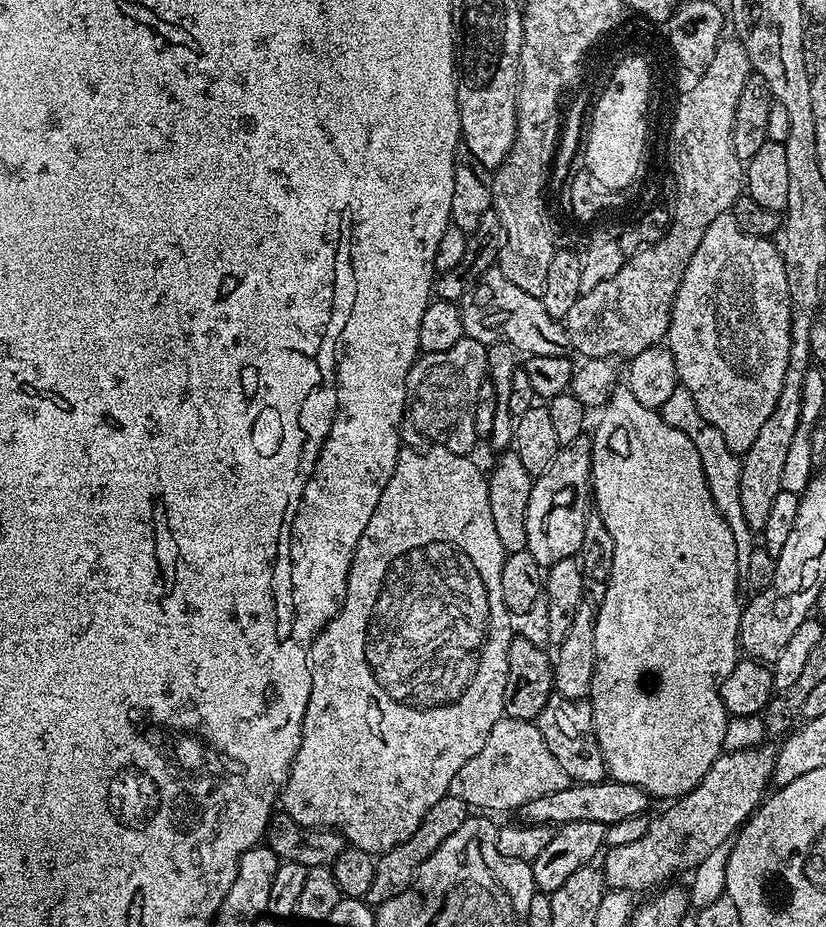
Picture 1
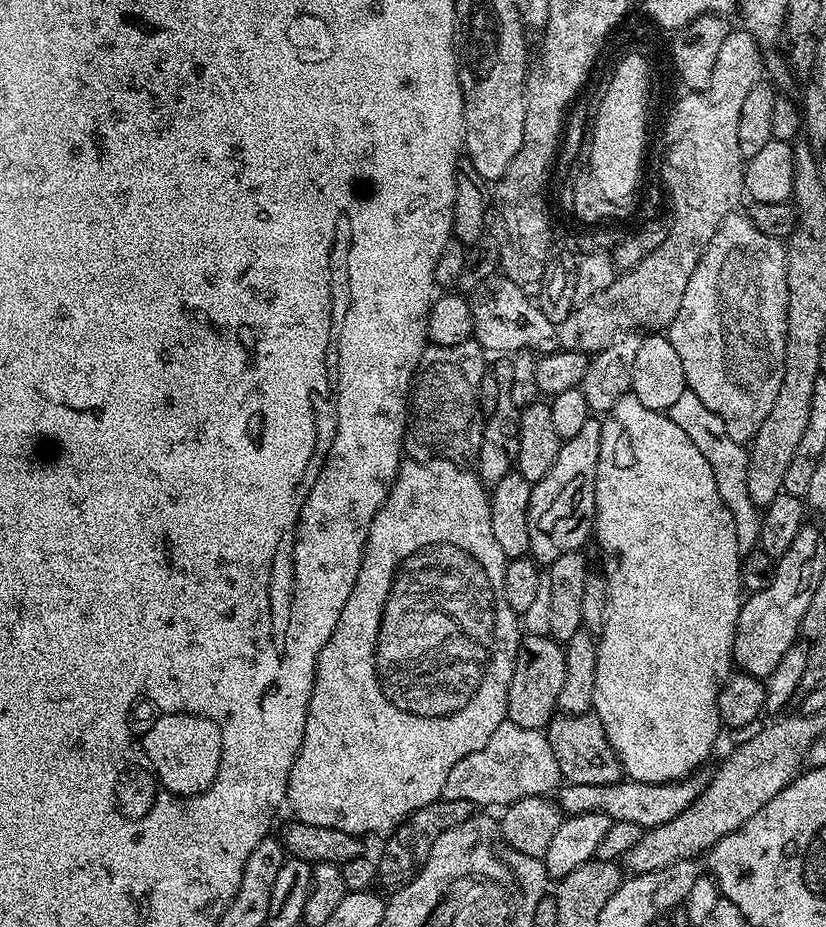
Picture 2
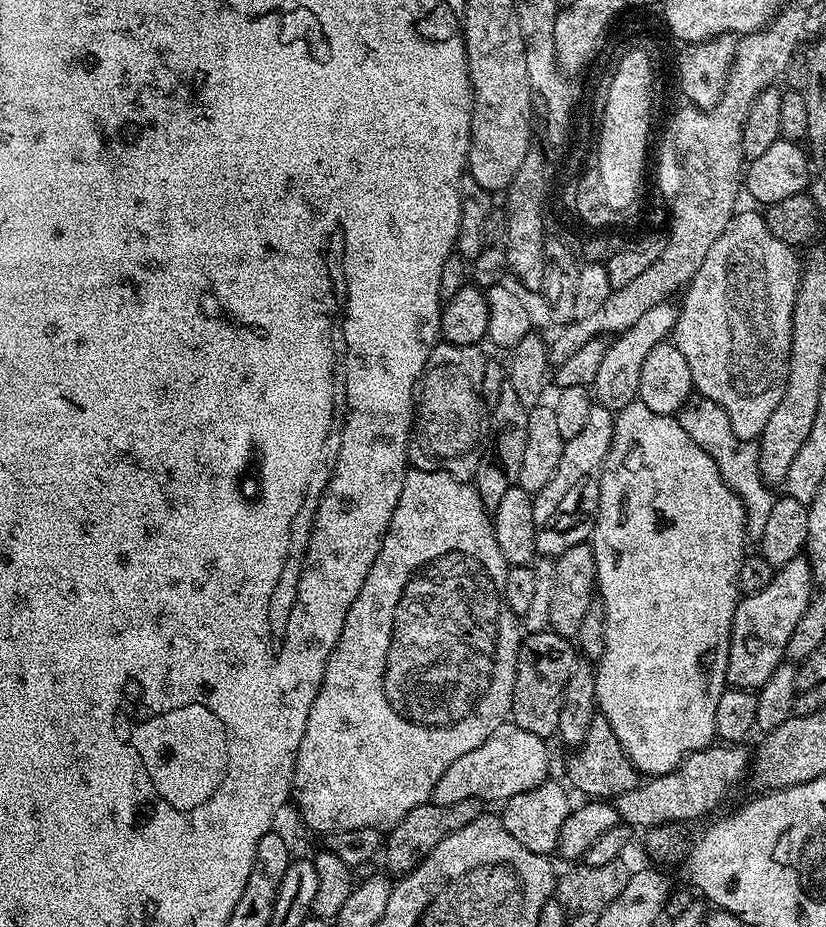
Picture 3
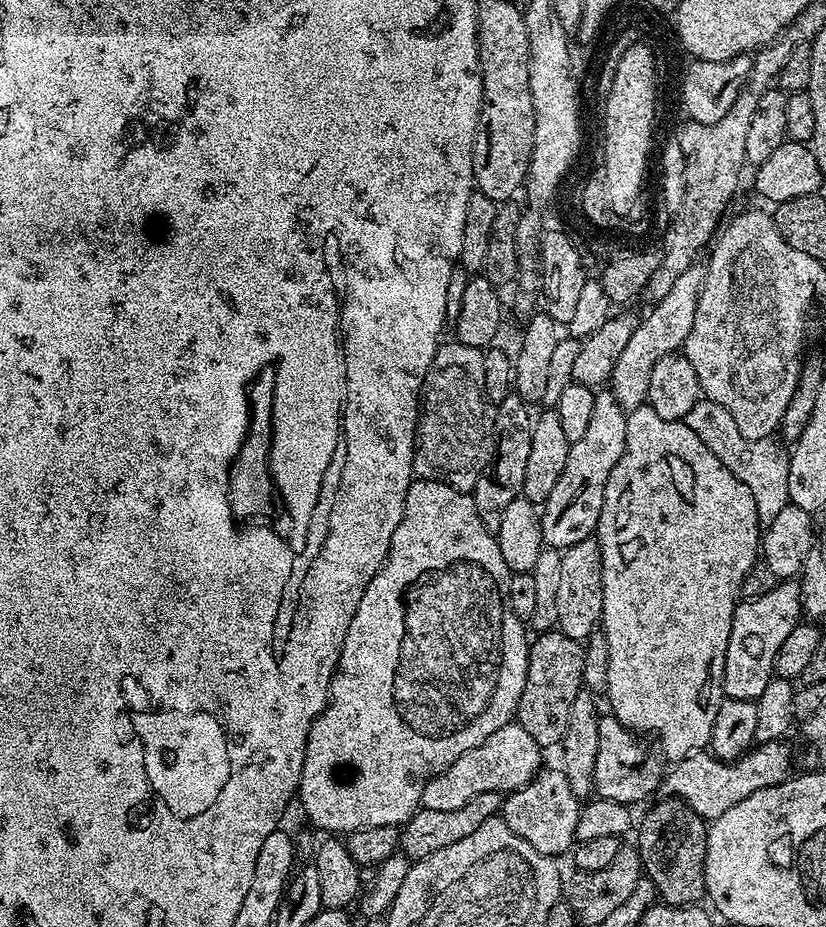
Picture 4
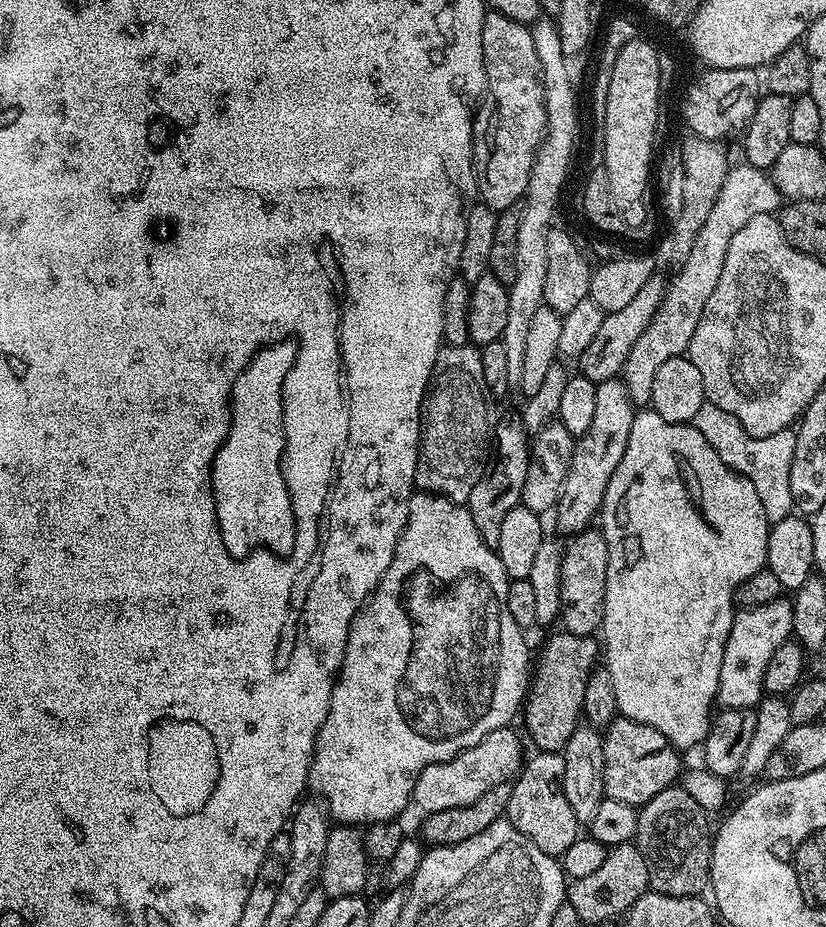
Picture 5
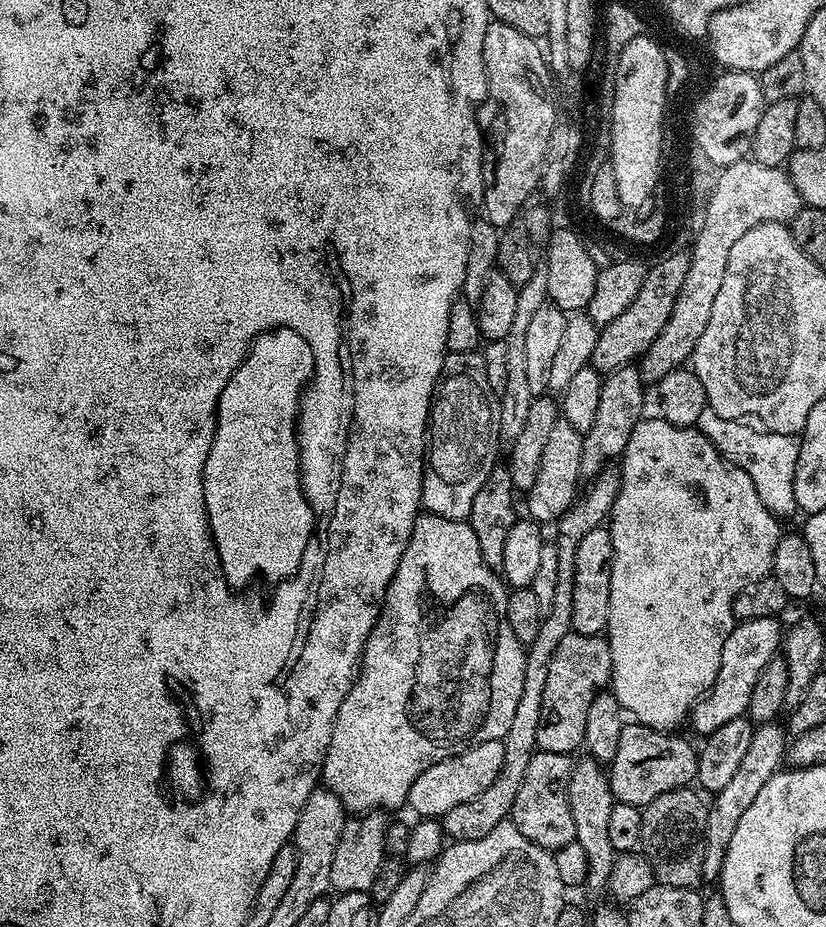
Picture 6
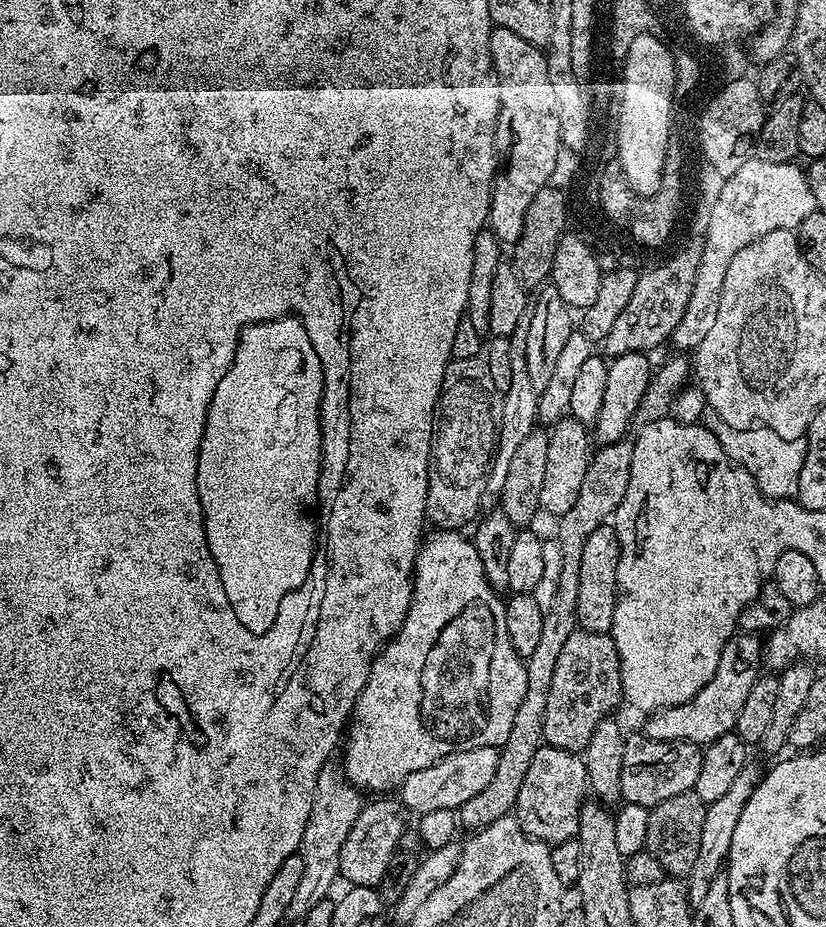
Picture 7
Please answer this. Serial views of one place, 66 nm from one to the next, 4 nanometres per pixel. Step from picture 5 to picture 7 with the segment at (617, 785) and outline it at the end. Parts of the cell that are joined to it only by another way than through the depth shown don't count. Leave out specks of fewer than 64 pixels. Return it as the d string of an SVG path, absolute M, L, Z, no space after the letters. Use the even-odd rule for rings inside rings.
M643 734L629 735L624 744L620 794L623 803L650 809L658 802L666 802L666 798L674 798L674 794L695 789L704 761L701 745L685 740L652 740Z

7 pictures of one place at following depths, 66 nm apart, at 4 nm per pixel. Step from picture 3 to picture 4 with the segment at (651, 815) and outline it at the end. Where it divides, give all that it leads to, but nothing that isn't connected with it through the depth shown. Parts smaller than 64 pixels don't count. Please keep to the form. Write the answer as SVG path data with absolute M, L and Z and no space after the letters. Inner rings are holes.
M787 739L771 740L768 744L753 747L731 762L719 760L716 756L701 750L692 753L685 760L675 761L672 772L665 771L662 776L662 792L665 797L681 800L701 816L705 822L722 818L730 806L738 806L742 798L750 798L763 788L781 784L793 775L792 748Z

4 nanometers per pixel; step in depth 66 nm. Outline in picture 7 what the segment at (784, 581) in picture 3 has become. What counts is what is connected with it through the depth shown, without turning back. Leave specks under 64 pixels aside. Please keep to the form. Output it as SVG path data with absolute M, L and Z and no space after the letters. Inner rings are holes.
M734 634L722 646L722 658L718 658L718 670L714 670L714 678L694 694L692 700L673 708L665 708L653 712L642 728L643 735L652 740L685 740L691 744L706 746L722 734L733 731L738 722L738 713L746 703L754 682L762 675L762 640L756 634Z

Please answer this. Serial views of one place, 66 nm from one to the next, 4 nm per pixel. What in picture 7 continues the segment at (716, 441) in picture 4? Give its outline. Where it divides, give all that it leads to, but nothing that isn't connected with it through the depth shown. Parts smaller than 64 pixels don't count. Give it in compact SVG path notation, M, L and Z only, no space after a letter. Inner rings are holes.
M711 410L705 411L702 423L710 430L710 434L714 434L714 438L718 438L722 450L726 450L732 463L752 475L762 495L769 500L790 500L796 497L798 474L802 474L802 462L806 458L807 439L787 440L782 438L782 434L759 426L738 430L730 426L730 422L722 422L722 418L718 418L718 414Z

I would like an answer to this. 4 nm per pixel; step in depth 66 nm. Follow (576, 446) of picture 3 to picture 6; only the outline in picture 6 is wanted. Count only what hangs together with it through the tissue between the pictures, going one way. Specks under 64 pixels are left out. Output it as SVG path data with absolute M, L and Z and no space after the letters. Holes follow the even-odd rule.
M629 366L607 373L602 382L602 395L598 402L598 410L594 418L594 426L583 433L581 477L591 478L609 462L623 457L626 442L630 442L630 434L634 426L645 415L644 391L646 385L640 376L639 367ZM616 456L616 457L615 457Z

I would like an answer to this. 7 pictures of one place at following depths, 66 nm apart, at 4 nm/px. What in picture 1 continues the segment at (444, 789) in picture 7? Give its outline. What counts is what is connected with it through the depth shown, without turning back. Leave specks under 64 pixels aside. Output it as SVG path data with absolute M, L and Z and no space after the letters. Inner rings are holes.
M504 716L494 722L494 730L490 730L486 746L482 746L482 750L478 750L478 754L474 754L458 774L454 774L454 782L450 782L448 790L454 798L462 798L469 809L513 813L526 802L542 798L542 794L566 790L569 783L566 770L562 770L562 766L558 766L558 758L550 754L550 746L546 746L535 723Z

